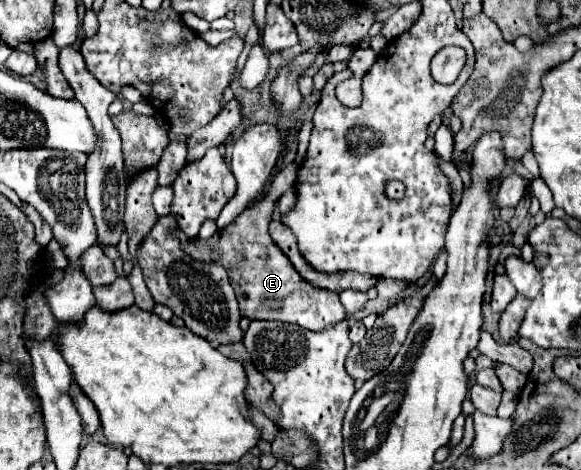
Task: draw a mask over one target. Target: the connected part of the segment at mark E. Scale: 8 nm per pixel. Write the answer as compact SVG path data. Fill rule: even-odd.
M287 164L273 178L271 188L261 202L247 208L247 212L241 212L227 228L217 230L209 240L195 238L183 244L181 248L199 262L215 262L227 270L243 318L281 320L319 332L329 324L341 322L345 318L345 308L341 306L337 292L315 288L305 278L299 276L299 272L293 268L287 256L283 256L283 252L279 252L279 248L273 244L265 224L271 222L275 200L295 184L295 178L297 178L295 164ZM241 224L243 224L243 232L241 232Z

